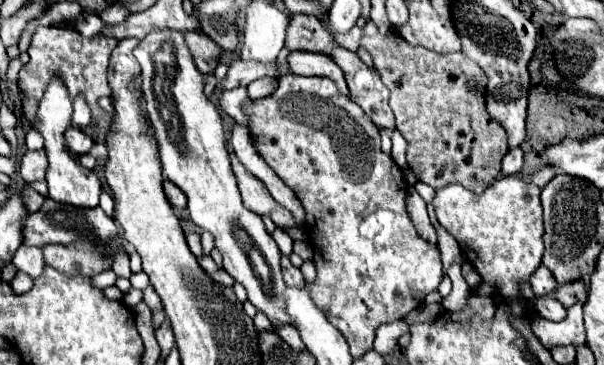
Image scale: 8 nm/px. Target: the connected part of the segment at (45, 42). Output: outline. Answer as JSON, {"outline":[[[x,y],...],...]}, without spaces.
{"outline":[[[39,26],[37,32],[33,34],[31,46],[27,50],[31,60],[21,68],[21,74],[19,74],[19,86],[27,98],[27,102],[23,102],[25,118],[27,120],[35,118],[37,102],[41,100],[53,74],[59,72],[65,86],[69,88],[71,98],[75,98],[81,92],[93,112],[93,118],[99,120],[103,110],[99,108],[97,100],[101,96],[111,96],[111,88],[107,84],[107,64],[109,64],[109,56],[115,46],[117,46],[115,38],[101,38],[101,36],[99,38],[83,38],[75,30],[65,30],[65,28],[57,28],[57,26]]]}

